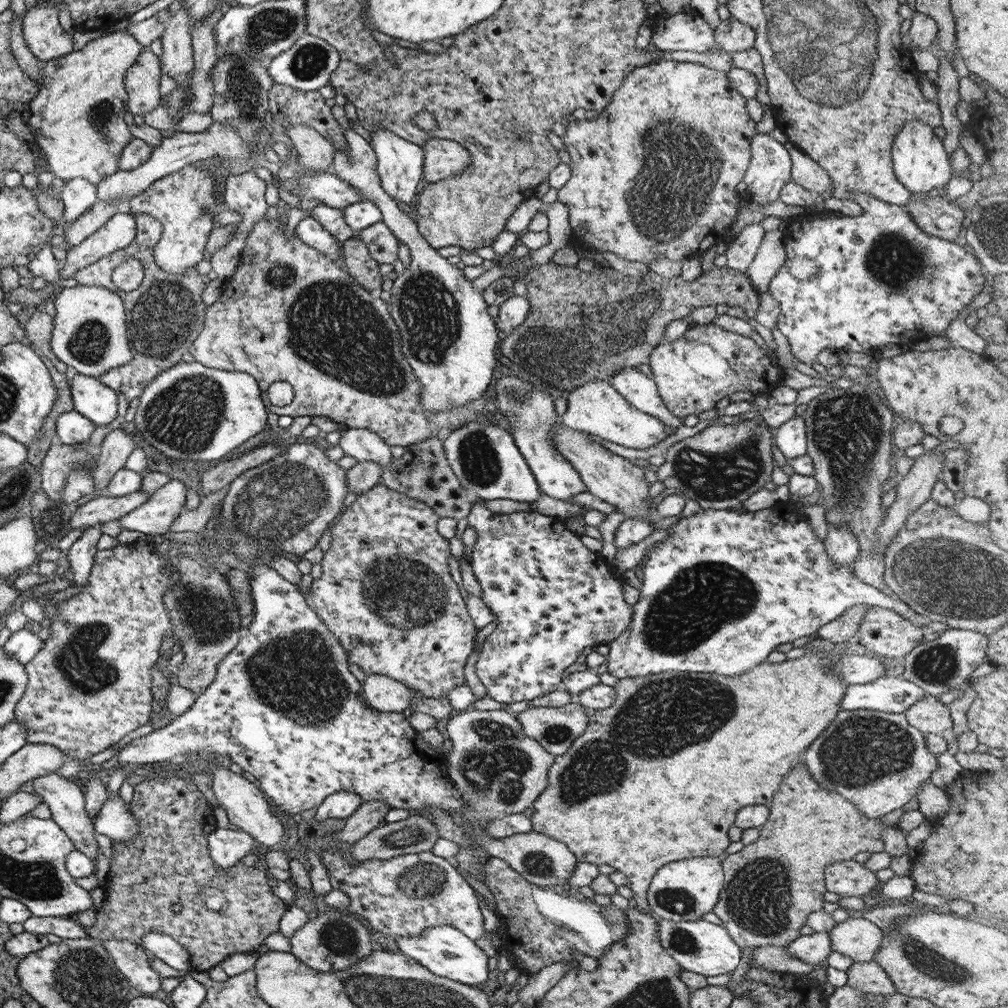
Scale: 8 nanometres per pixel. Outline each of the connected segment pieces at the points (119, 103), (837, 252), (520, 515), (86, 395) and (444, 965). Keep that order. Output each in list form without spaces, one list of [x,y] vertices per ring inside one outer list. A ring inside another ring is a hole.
[[[128,30],[103,34],[88,42],[78,51],[72,51],[57,59],[49,60],[42,69],[42,87],[37,96],[29,103],[27,123],[34,132],[37,154],[46,162],[42,162],[40,173],[51,172],[54,181],[63,185],[73,179],[82,178],[90,185],[98,186],[116,172],[121,166],[122,152],[133,140],[129,125],[125,122],[125,113],[129,109],[129,97],[124,88],[124,73],[144,51],[144,46],[128,34]]]
[[[858,191],[854,195],[854,202],[860,204],[863,211],[858,216],[847,216],[840,212],[832,212],[829,210],[820,212],[820,216],[813,218],[802,216],[790,222],[786,233],[784,234],[786,260],[785,263],[778,269],[778,273],[770,280],[768,292],[780,303],[780,314],[777,319],[777,327],[782,334],[786,336],[790,343],[792,354],[807,365],[816,362],[816,356],[826,350],[832,348],[836,351],[846,352],[864,352],[872,355],[878,348],[891,344],[900,344],[901,338],[913,337],[929,337],[940,336],[942,332],[946,332],[946,328],[950,328],[950,324],[954,320],[960,318],[958,314],[972,302],[974,296],[980,294],[984,287],[984,277],[980,261],[972,254],[968,247],[958,246],[953,241],[943,240],[938,236],[931,236],[914,223],[912,215],[908,213],[904,206],[893,205],[884,200],[874,197],[870,193],[862,193]]]
[[[472,497],[472,500],[472,508],[470,508],[470,512],[466,518],[468,520],[468,526],[474,528],[478,537],[473,546],[470,567],[474,571],[476,581],[482,586],[483,596],[480,598],[496,614],[496,619],[494,620],[496,621],[496,629],[488,636],[488,639],[484,642],[484,646],[482,646],[478,662],[476,662],[475,672],[483,682],[487,690],[487,695],[492,700],[496,700],[496,702],[512,704],[512,702],[522,702],[522,700],[536,700],[540,696],[546,696],[550,692],[558,691],[558,686],[563,684],[562,676],[564,676],[564,670],[576,663],[585,648],[588,648],[588,646],[593,648],[595,645],[610,644],[614,640],[617,640],[618,636],[624,630],[628,630],[633,624],[633,606],[626,604],[626,598],[624,598],[624,590],[622,588],[624,580],[618,578],[616,570],[613,569],[608,563],[608,560],[600,552],[590,551],[582,543],[580,536],[574,534],[574,532],[570,532],[564,519],[538,513],[535,508],[534,511],[528,512],[520,511],[510,514],[493,513],[488,509],[485,500],[477,497]]]
[[[74,375],[70,386],[74,410],[92,420],[97,427],[104,427],[118,414],[118,395],[104,387],[96,377]]]
[[[434,925],[434,927],[426,929],[420,935],[414,935],[414,937],[400,937],[398,935],[395,941],[402,954],[410,956],[412,960],[416,960],[420,966],[424,966],[426,970],[436,976],[442,976],[473,987],[481,982],[486,982],[489,978],[489,956],[454,925]]]

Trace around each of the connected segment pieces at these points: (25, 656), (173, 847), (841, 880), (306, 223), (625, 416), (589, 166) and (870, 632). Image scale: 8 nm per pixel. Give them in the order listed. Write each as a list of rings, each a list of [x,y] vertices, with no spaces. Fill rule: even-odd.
[[[31,625],[12,633],[3,648],[7,654],[25,666],[43,648],[43,641],[38,637],[36,627]]]
[[[179,776],[170,778],[149,777],[148,780],[139,783],[133,789],[134,794],[130,802],[130,811],[134,813],[134,817],[140,819],[140,834],[136,836],[136,840],[134,840],[132,844],[113,844],[112,855],[114,855],[114,858],[111,861],[108,881],[102,886],[104,893],[106,893],[106,898],[104,898],[106,899],[106,904],[96,912],[96,924],[90,926],[90,929],[87,929],[89,937],[96,941],[128,940],[132,941],[132,943],[136,943],[136,945],[143,945],[143,938],[146,933],[150,931],[166,933],[186,947],[186,950],[190,953],[191,968],[200,971],[209,971],[212,967],[220,965],[226,957],[232,954],[263,951],[266,938],[271,934],[278,933],[280,918],[282,918],[284,912],[289,909],[287,904],[282,899],[278,898],[268,885],[268,879],[266,878],[268,872],[266,868],[264,868],[265,864],[259,860],[258,856],[250,853],[244,856],[237,866],[226,870],[226,872],[214,865],[212,858],[209,856],[210,852],[207,846],[207,836],[211,832],[214,832],[216,828],[214,809],[190,778],[180,778]],[[173,904],[180,905],[179,913],[176,913],[172,909]]]
[[[854,859],[829,864],[824,880],[826,890],[836,892],[841,897],[859,896],[867,899],[880,886],[876,874]]]
[[[313,216],[301,220],[295,229],[296,236],[305,244],[340,263],[343,246]]]
[[[595,381],[572,390],[566,398],[567,409],[562,416],[562,423],[572,429],[596,434],[608,442],[634,450],[648,450],[676,432],[676,429],[664,425],[660,418],[634,408],[611,385],[609,381]]]
[[[662,60],[658,64],[646,64],[634,68],[624,77],[618,90],[614,91],[611,102],[593,120],[575,120],[565,122],[566,132],[562,136],[566,152],[570,154],[570,179],[557,190],[558,202],[566,204],[569,210],[569,222],[572,226],[572,247],[588,245],[593,251],[609,252],[630,260],[650,264],[658,258],[684,260],[684,258],[705,254],[712,246],[728,243],[728,228],[738,216],[741,200],[736,187],[743,182],[751,162],[751,139],[757,133],[756,123],[747,112],[747,99],[732,88],[725,71],[710,69],[707,66],[675,60]]]
[[[869,606],[855,640],[876,655],[898,659],[917,648],[922,637],[923,628],[916,627],[896,612]]]

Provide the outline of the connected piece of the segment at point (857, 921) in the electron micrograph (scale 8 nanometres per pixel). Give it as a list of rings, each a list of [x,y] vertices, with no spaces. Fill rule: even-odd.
[[[853,914],[828,932],[832,951],[849,956],[854,963],[874,961],[884,940],[884,931],[874,922]]]

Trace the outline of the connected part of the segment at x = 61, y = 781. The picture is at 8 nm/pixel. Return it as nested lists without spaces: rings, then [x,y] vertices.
[[[50,773],[46,776],[38,776],[30,780],[36,794],[42,795],[43,802],[46,802],[52,814],[52,820],[66,832],[66,836],[72,840],[76,850],[83,852],[90,859],[98,859],[100,856],[100,846],[96,841],[96,831],[94,831],[93,820],[88,815],[85,805],[83,786],[80,782],[70,782],[70,780],[56,774]]]

